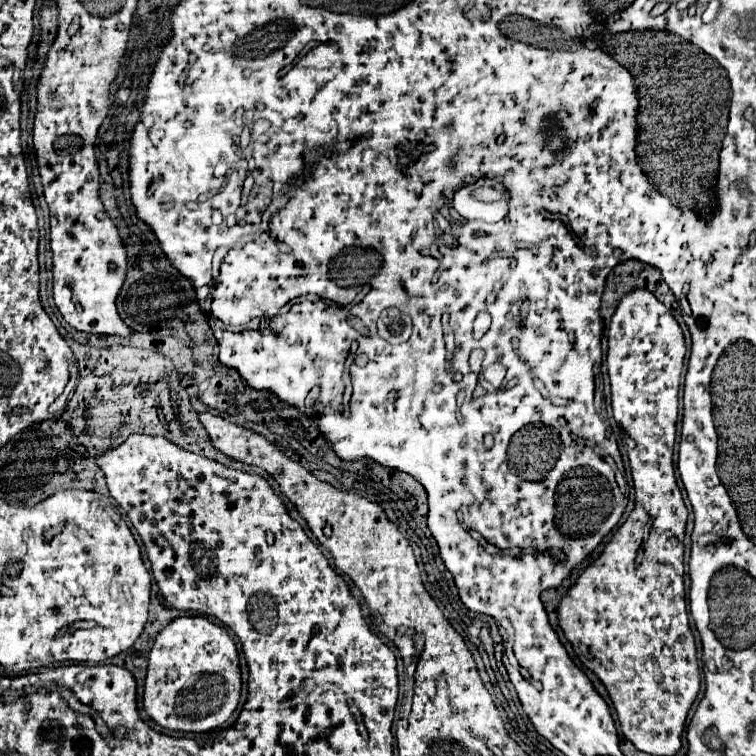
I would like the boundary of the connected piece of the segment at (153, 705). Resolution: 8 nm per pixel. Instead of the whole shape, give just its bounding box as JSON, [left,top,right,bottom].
[143,615,240,733]

